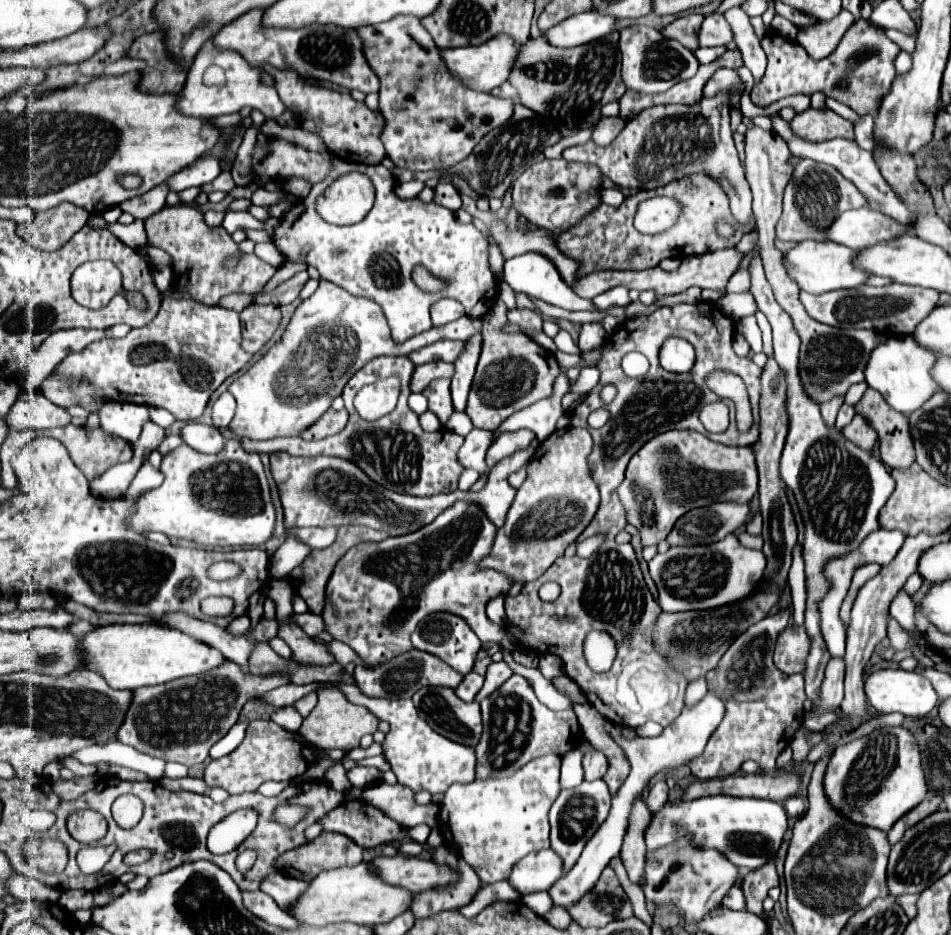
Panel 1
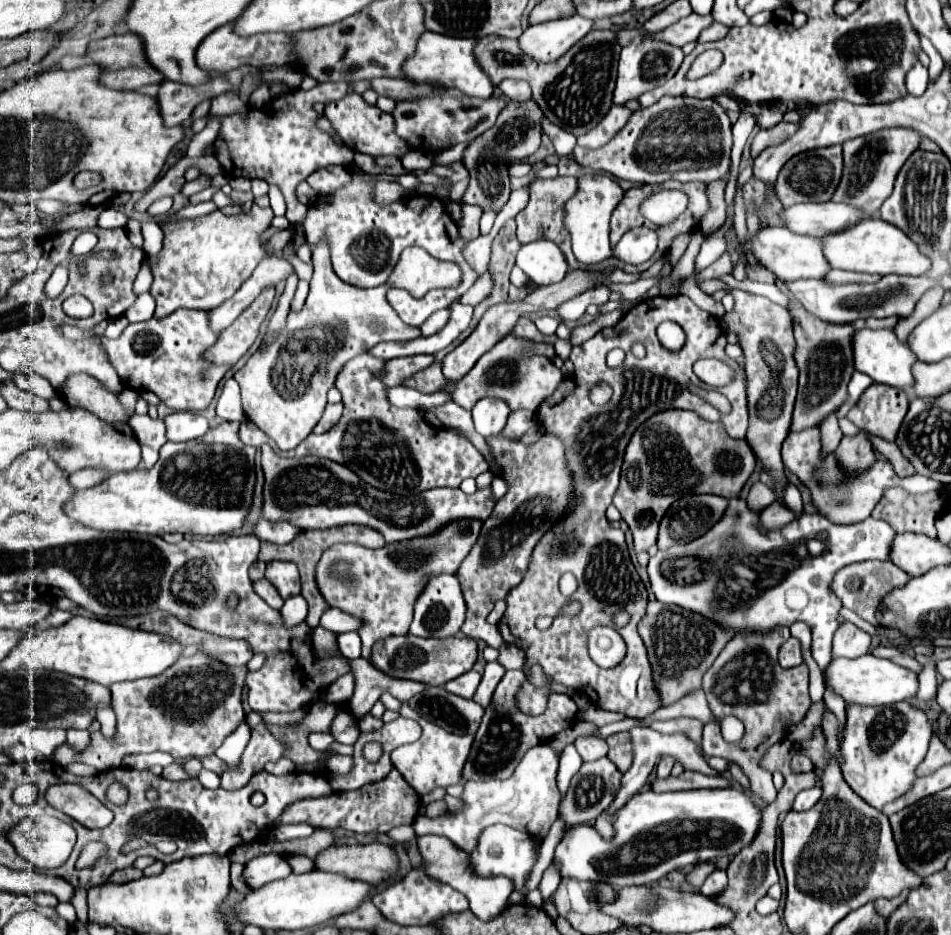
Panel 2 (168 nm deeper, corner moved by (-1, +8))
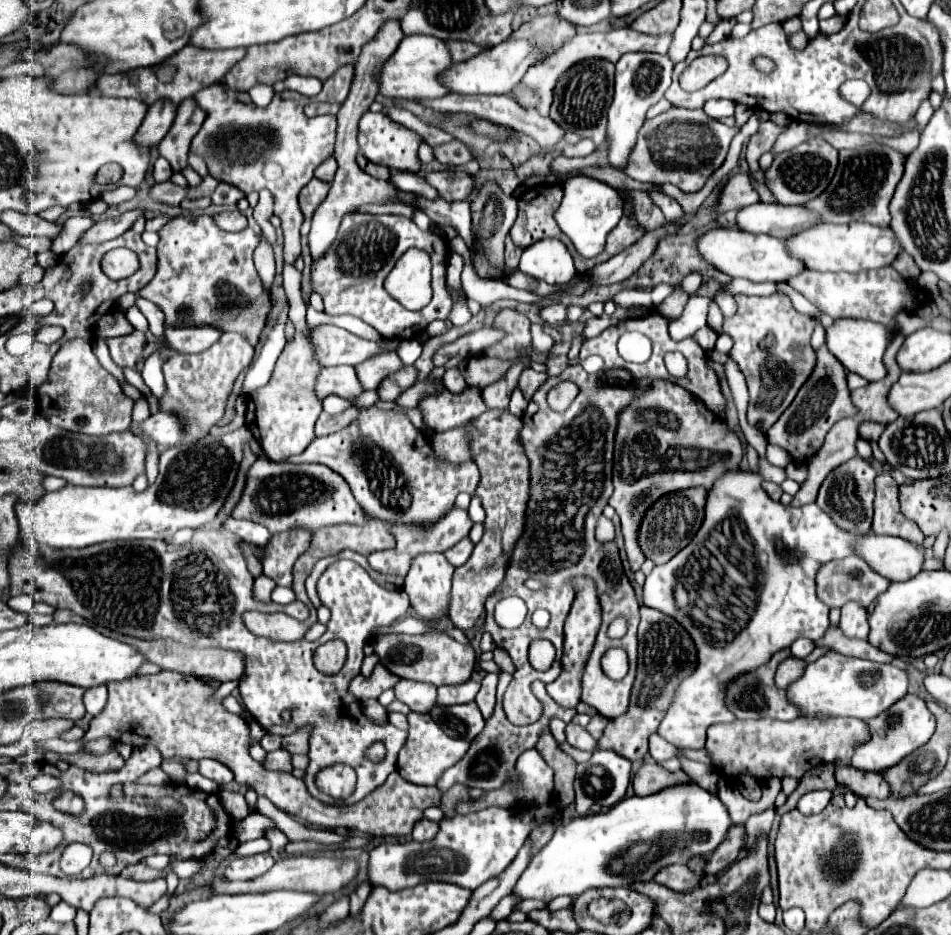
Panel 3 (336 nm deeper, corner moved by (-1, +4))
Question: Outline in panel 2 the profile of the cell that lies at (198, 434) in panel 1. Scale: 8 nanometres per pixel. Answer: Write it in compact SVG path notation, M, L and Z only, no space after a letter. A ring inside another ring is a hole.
M174 412L164 418L166 436L172 442L188 442L204 436L210 430L208 420L198 412Z

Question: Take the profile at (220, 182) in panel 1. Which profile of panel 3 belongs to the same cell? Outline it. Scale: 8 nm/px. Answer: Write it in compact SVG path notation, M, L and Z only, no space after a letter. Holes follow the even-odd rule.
M172 182L154 184L150 188L150 198L160 204L166 204L166 206L178 206L186 198L186 188L174 186Z

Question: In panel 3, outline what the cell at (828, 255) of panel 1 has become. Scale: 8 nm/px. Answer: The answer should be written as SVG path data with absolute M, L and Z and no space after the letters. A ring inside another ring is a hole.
M712 228L708 232L704 232L700 238L698 238L698 254L716 270L728 274L730 278L746 278L746 280L752 280L752 282L786 282L790 280L792 276L796 276L798 272L804 270L804 264L796 258L792 258L786 248L784 248L784 240L780 238L774 238L774 236L768 236L768 234L750 234L750 232L742 232L742 230L736 230L736 228Z

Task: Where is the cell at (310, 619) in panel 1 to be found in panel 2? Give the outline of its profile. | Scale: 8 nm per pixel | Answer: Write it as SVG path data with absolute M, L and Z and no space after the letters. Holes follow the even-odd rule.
M328 608L320 618L320 626L334 634L340 634L340 632L348 632L348 630L358 630L360 622L356 618L352 618L350 614L344 614L338 608Z

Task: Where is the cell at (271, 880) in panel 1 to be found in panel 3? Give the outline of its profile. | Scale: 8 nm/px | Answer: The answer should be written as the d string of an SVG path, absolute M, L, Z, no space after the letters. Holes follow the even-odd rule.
M262 852L248 858L232 858L224 866L224 876L228 880L252 880L274 866L274 858L270 852Z

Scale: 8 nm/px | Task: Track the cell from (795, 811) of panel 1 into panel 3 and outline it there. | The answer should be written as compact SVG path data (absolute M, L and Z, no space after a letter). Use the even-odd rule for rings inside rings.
M830 790L808 792L808 794L804 794L804 796L798 800L798 810L800 810L804 816L820 814L820 812L828 806L830 798L832 798L832 792L830 792Z

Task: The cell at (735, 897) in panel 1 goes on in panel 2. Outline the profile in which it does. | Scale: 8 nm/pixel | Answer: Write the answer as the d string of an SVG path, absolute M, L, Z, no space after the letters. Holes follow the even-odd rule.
M714 870L714 872L706 878L706 882L702 884L700 892L702 892L704 896L714 898L714 896L720 896L726 888L728 888L728 878L726 878L726 872L724 872L724 870Z

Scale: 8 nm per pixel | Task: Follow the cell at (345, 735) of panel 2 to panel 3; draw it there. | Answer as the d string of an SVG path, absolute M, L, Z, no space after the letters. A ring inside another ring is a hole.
M300 728L298 732L282 738L282 748L286 748L290 754L306 754L306 740L310 736L310 728Z

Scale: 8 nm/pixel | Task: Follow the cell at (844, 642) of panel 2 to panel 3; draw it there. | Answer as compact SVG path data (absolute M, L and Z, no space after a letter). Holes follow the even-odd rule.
M846 602L842 606L840 628L844 630L846 636L866 640L866 636L868 636L868 620L866 620L866 616L868 614L866 614L864 606L860 606L860 602Z

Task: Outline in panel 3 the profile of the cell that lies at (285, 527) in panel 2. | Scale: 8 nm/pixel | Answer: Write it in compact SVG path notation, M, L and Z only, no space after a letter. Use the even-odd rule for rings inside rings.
M226 518L224 524L222 524L228 532L236 534L238 538L254 544L254 546L264 546L270 538L268 530L256 522L250 522L250 520L236 520L236 518Z

